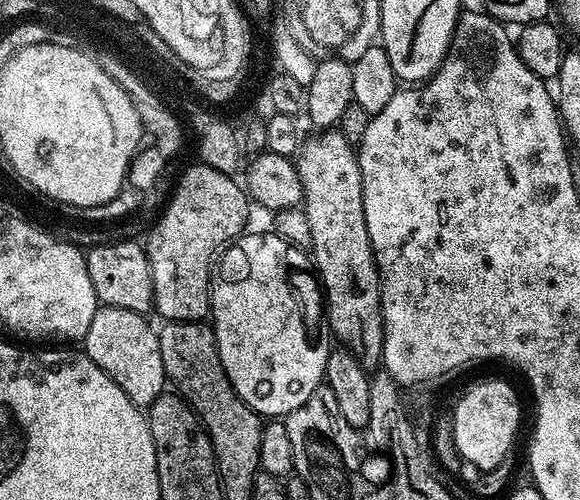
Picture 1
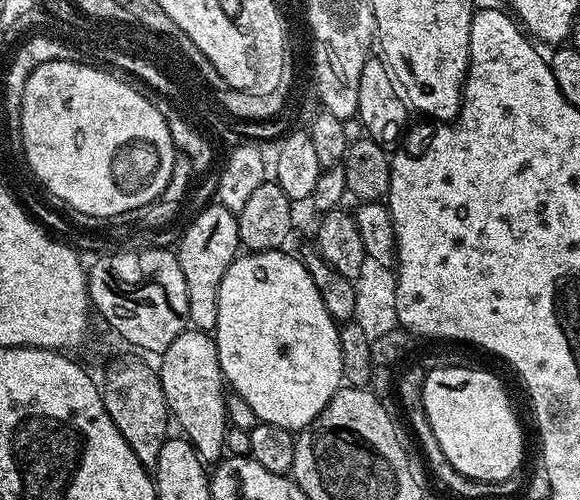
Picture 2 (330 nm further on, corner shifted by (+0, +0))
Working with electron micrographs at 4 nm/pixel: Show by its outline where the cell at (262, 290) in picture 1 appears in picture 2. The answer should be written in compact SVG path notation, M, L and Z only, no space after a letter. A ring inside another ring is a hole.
M284 250L249 251L247 254L237 255L236 259L232 261L232 265L226 270L226 274L218 286L218 322L216 323L214 339L220 359L220 368L224 372L224 379L230 385L231 391L236 392L242 398L246 398L246 402L250 402L250 410L254 410L257 421L265 420L274 426L288 428L296 434L299 433L301 428L306 427L310 422L314 422L314 418L318 418L318 414L322 414L326 402L330 402L330 398L334 398L334 394L342 387L344 376L342 350L339 346L340 329L337 321L332 319L332 316L324 307L318 287L314 286L314 281L307 272L303 259L296 257L295 260L294 257L287 256L285 252Z

